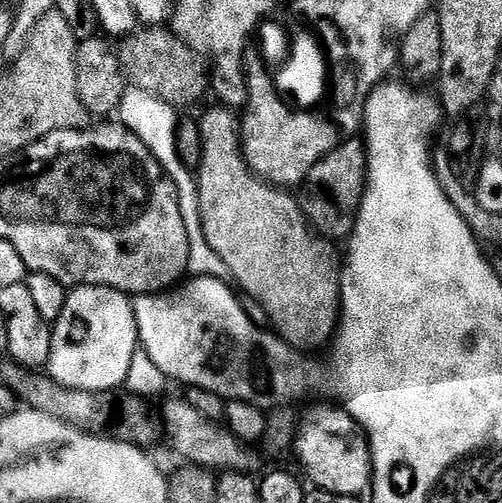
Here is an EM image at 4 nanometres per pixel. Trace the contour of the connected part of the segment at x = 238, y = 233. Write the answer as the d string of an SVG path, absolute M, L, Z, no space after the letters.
M217 109L200 122L200 138L204 143L200 146L200 172L195 175L206 244L222 258L231 281L264 309L265 316L272 321L271 329L289 346L300 351L327 343L337 329L340 313L342 262L336 259L336 250L332 247L335 245L309 226L304 209L293 195L292 198L288 195L291 193L287 189L277 188L252 173L252 167L244 159L233 111Z

